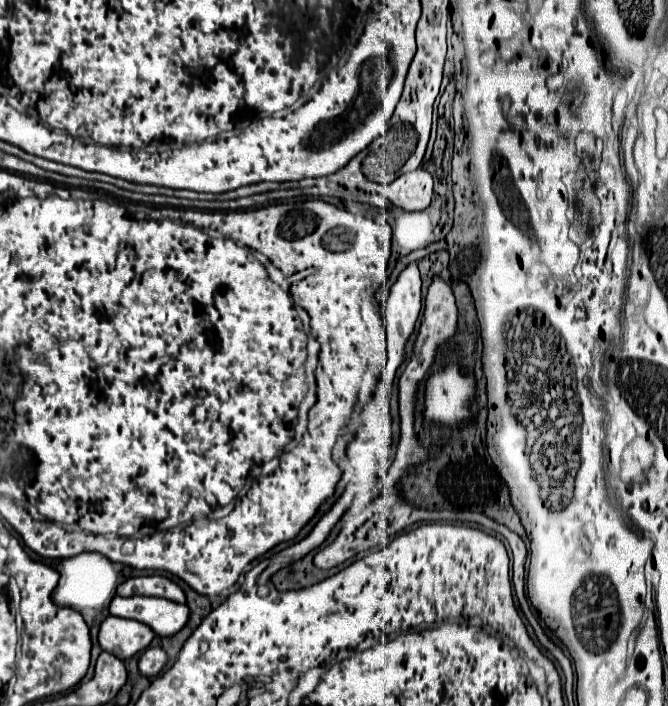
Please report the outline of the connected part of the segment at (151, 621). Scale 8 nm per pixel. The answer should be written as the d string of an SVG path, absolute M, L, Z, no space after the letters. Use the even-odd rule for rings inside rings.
M114 596L114 600L110 602L110 614L118 618L138 620L154 628L154 634L162 638L180 632L188 620L188 608L184 604L148 596Z

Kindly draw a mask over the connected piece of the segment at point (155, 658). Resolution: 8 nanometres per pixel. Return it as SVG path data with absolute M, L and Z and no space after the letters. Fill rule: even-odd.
M146 648L140 656L140 672L144 676L156 676L166 664L166 652L162 648Z

